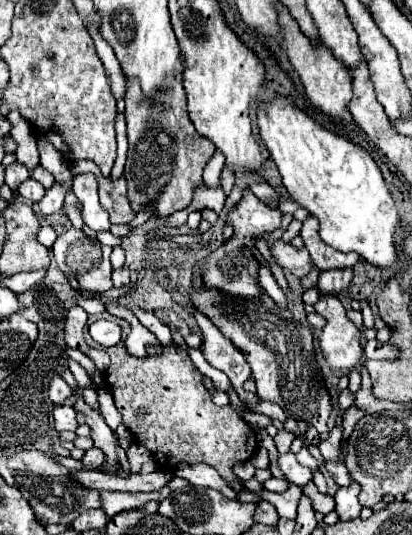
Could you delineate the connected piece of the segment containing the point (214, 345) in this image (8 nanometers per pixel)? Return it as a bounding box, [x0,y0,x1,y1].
[195,308,259,406]

